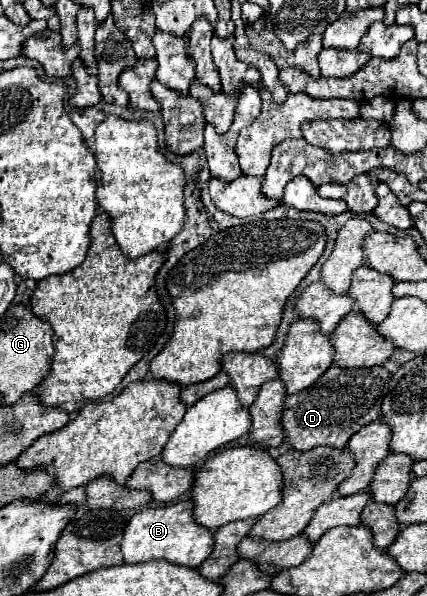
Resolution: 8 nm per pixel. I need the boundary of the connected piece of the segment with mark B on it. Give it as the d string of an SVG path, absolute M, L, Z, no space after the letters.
M190 501L172 503L164 507L148 507L138 511L124 527L120 551L124 563L136 565L146 561L168 561L180 567L198 567L212 549L212 531L194 523Z

